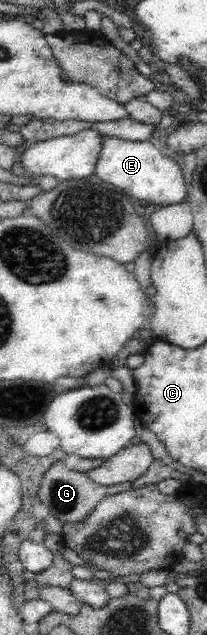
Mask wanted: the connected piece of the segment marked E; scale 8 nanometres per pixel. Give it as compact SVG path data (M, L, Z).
M103 136L92 179L117 188L130 199L145 200L148 204L159 204L163 207L177 205L189 196L189 183L182 174L180 160L150 141L133 142L123 138Z

